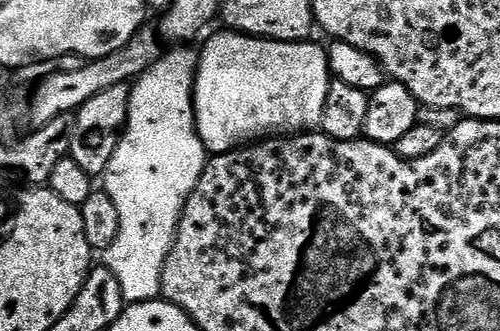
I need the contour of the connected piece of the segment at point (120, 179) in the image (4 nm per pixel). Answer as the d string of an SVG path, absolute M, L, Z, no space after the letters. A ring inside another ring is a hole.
M170 47L147 73L133 82L126 129L116 147L116 155L112 155L112 163L108 163L104 174L104 192L112 199L112 203L116 203L116 212L120 214L120 235L116 235L116 243L112 243L112 247L104 250L104 268L116 275L123 302L132 305L159 300L164 263L170 248L174 246L182 208L206 169L208 154L194 118L194 74L197 68L198 53L195 50L190 50L190 47Z

